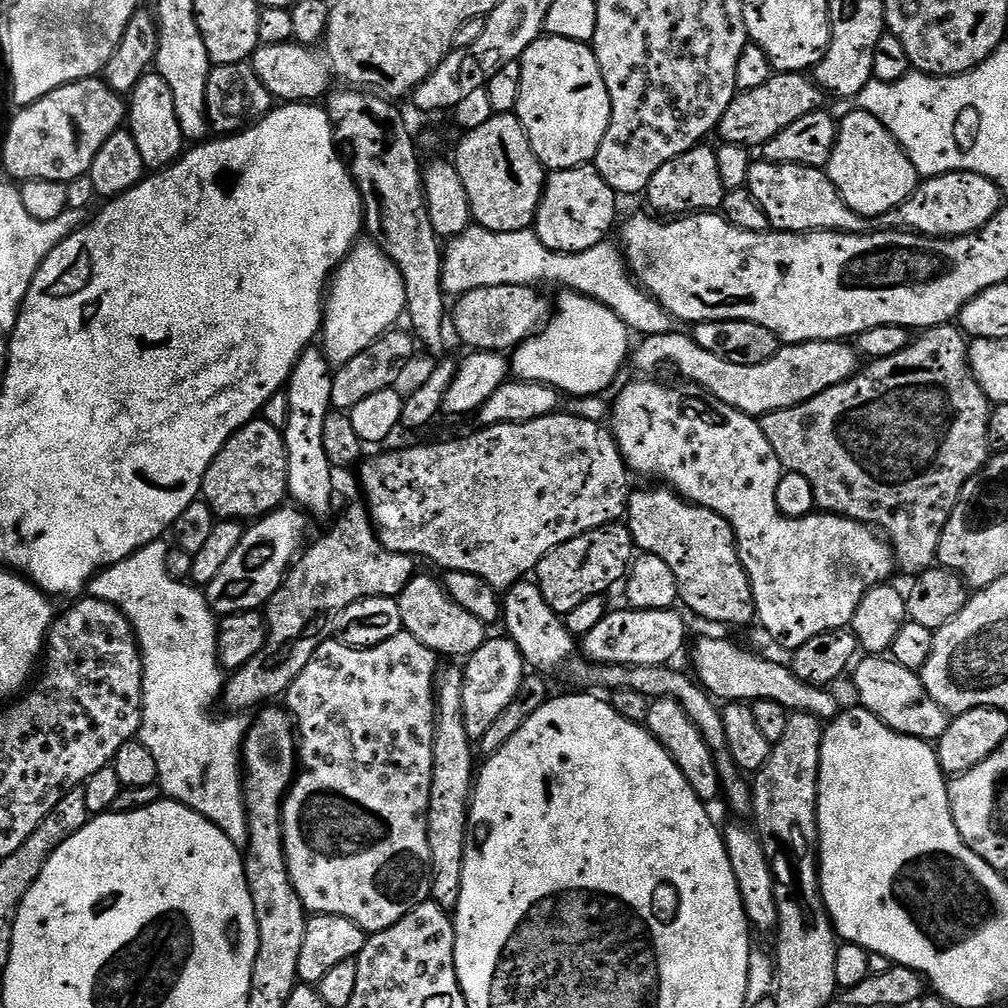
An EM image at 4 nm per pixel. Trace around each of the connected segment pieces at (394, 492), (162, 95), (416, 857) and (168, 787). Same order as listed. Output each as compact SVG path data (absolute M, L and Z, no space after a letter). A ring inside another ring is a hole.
M553 414L521 424L481 427L479 431L445 444L384 452L359 465L368 515L386 550L413 558L425 556L440 570L478 574L492 588L507 590L531 577L538 562L562 542L625 519L630 469L607 427L577 416Z
M146 74L138 86L134 86L126 104L126 128L131 132L134 142L138 142L145 169L166 169L186 151L182 126L178 126L178 114L174 114L174 94L170 94L166 78L159 74Z
M402 630L373 648L351 648L339 639L328 640L288 687L286 708L298 733L300 769L284 798L284 857L305 913L350 918L371 934L394 926L431 897L428 807L437 675L436 653Z
M158 539L152 544L147 544L144 548L139 548L130 558L105 568L103 572L97 572L92 578L90 596L93 600L105 600L113 604L114 607L120 608L122 614L126 614L126 618L132 623L132 629L136 631L136 643L140 645L140 658L144 661L144 706L140 713L138 739L144 743L146 750L150 750L150 754L154 754L154 762L158 762L158 774L160 775L158 783L163 795L169 800L176 800L187 808L194 809L198 814L202 814L214 826L218 826L218 830L222 830L226 834L226 838L230 838L230 842L234 842L237 846L244 846L248 843L248 812L244 808L244 781L242 779L242 749L246 724L245 721L240 721L243 719L236 714L223 714L224 716L216 717L212 713L212 707L218 704L221 699L226 683L225 669L220 667L220 659L216 656L218 620L208 604L207 595L199 587L182 580L175 580L168 573L166 558L168 557L169 545L164 543L163 539Z

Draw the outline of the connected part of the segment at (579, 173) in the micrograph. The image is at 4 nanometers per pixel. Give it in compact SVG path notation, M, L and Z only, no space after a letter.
M595 166L558 168L547 173L544 193L536 211L536 237L551 252L581 252L605 243L617 227L618 193L598 174Z

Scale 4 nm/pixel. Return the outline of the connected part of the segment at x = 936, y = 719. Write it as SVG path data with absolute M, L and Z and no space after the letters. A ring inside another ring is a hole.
M868 654L863 658L865 660L861 659L851 673L856 696L860 699L857 701L863 708L873 712L883 724L890 726L895 732L901 732L903 736L935 742L942 738L942 734L946 734L950 719L948 712L928 697L924 683L917 673L906 670L906 666L880 654Z

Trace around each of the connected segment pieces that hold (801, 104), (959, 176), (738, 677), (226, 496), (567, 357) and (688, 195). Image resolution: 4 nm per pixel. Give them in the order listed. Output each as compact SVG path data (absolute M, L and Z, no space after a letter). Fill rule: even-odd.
M776 72L755 90L737 92L726 114L722 114L720 119L719 139L739 148L759 149L770 142L774 134L779 134L786 130L786 126L798 122L798 118L806 118L806 114L817 111L821 107L820 96L822 97L822 89L811 75L802 72Z
M947 172L941 176L929 176L917 183L916 189L894 210L875 217L874 224L880 230L916 232L920 236L965 236L977 232L1002 206L1000 187L990 178L977 172Z
M704 636L693 646L692 668L700 687L720 702L769 700L778 702L789 713L805 712L822 722L835 721L842 708L832 690L802 682L792 673L787 663L767 660L766 657L759 656L732 640L723 640L720 636Z
M263 418L244 424L222 446L222 450L210 462L204 475L202 498L212 508L220 520L255 522L269 513L275 512L285 503L288 496L288 451L284 445L284 433L270 426Z
M561 291L560 313L553 315L543 329L537 331L515 349L510 356L510 372L515 379L548 384L569 397L598 396L616 380L624 360L629 359L630 330L606 306L578 292Z
M697 146L686 150L678 158L666 162L654 178L650 178L646 199L653 213L664 218L679 218L698 212L716 212L722 206L726 189L722 186L722 176L718 174L716 148Z

